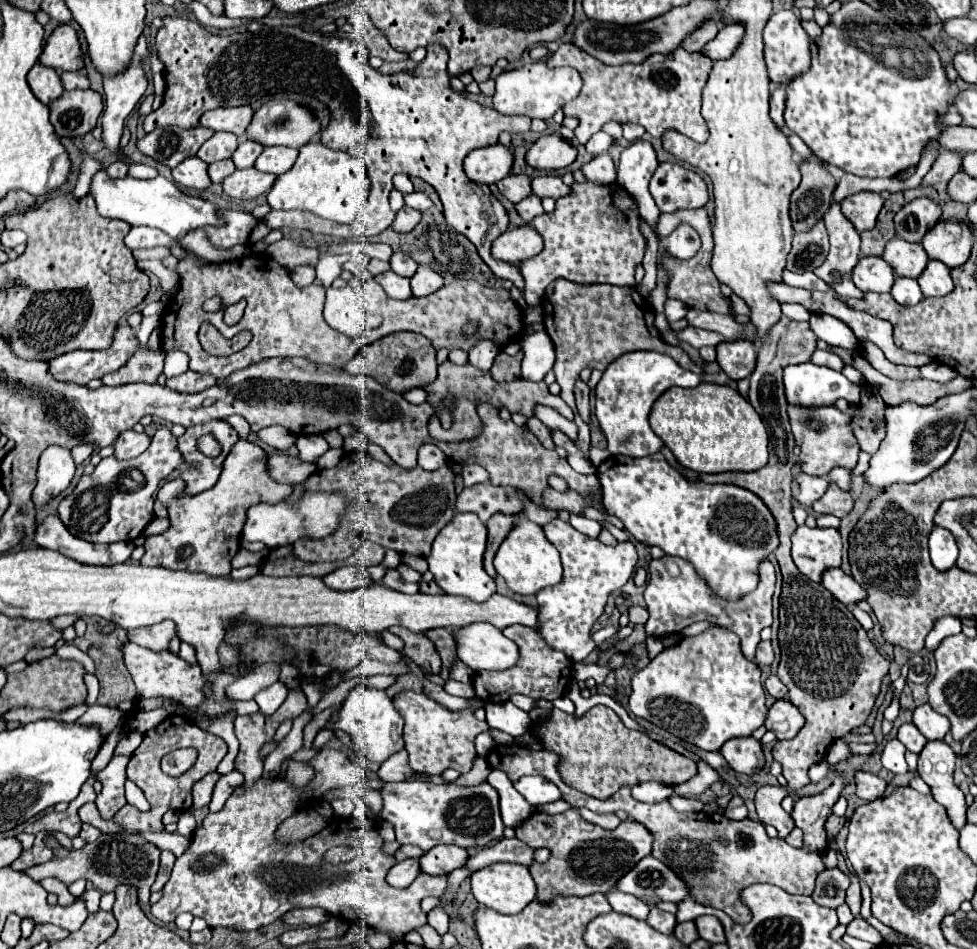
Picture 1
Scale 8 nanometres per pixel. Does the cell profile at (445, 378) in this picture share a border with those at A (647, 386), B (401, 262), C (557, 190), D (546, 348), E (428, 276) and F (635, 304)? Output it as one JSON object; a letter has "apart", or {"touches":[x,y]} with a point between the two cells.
{"A":"apart","B":"apart","C":"apart","D":{"touches":[531,380]},"E":"apart","F":{"touches":[568,406]}}

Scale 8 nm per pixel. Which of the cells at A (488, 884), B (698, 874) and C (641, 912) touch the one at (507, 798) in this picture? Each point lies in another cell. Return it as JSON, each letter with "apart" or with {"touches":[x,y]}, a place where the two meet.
{"A":"apart","B":{"touches":[504,772]},"C":"apart"}

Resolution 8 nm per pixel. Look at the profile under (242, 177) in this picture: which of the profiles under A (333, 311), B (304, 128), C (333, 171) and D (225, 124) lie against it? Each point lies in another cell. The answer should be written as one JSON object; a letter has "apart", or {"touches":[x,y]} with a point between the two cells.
{"A":"apart","B":"apart","C":{"touches":[271,186]},"D":"apart"}

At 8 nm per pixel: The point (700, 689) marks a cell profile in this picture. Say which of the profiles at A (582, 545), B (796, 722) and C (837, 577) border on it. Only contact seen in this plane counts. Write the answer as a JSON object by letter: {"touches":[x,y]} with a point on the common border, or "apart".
{"A":"apart","B":{"touches":[765,716]},"C":"apart"}

